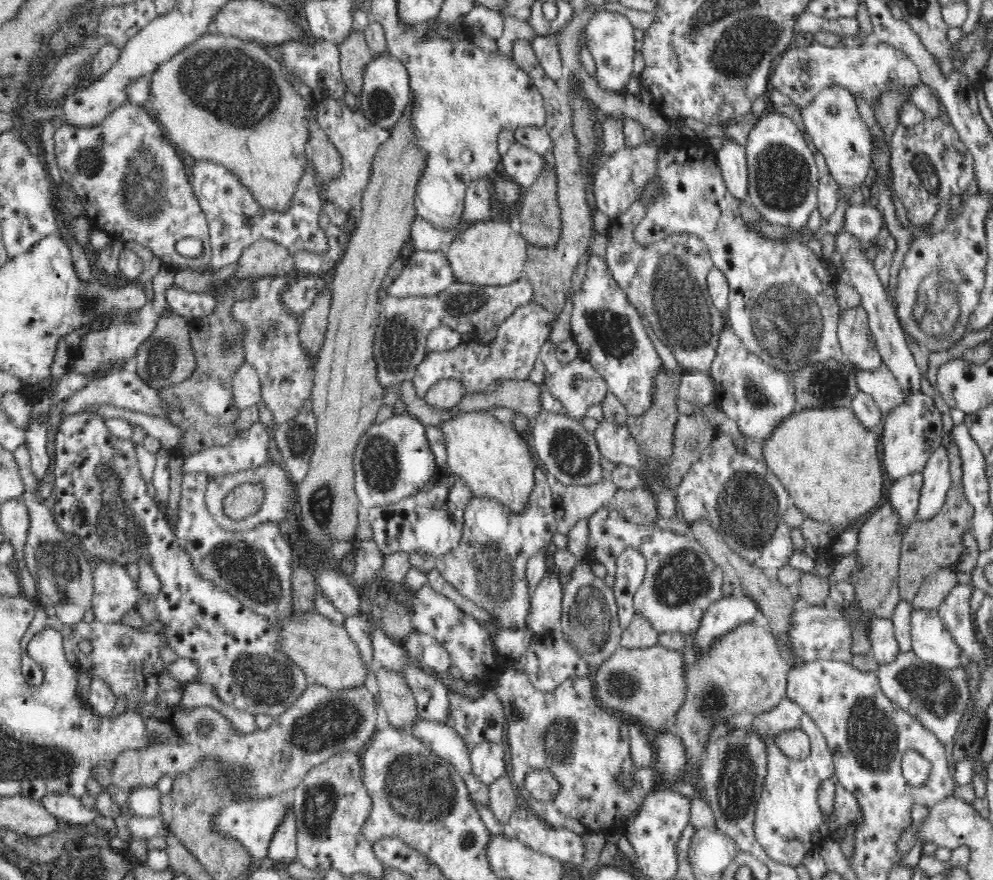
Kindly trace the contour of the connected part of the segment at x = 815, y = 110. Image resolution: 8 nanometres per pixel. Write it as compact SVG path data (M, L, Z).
M840 84L822 88L812 98L812 104L800 109L805 131L810 134L812 142L819 153L824 156L829 173L837 180L840 202L850 202L850 196L854 190L862 188L870 164L872 164L871 134L858 113L858 107L851 92Z

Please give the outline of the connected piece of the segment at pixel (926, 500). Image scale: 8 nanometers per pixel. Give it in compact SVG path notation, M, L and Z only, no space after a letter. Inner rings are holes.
M938 446L923 470L923 485L919 498L916 521L931 520L944 507L952 485L949 458L946 447Z

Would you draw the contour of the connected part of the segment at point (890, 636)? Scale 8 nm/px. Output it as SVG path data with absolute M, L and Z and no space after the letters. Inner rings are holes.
M874 617L867 626L867 637L880 665L892 662L900 653L892 619Z

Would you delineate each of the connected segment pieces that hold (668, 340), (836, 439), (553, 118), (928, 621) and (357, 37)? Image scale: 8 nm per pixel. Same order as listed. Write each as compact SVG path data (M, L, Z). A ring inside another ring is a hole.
M636 202L621 212L620 216L610 220L611 223L603 235L604 240L608 241L608 244L604 244L608 269L612 272L614 281L628 294L628 299L639 311L640 316L650 323L656 336L673 352L679 369L683 372L709 373L716 356L720 333L726 327L726 317L713 307L706 282L709 270L713 268L713 261L705 244L696 235L688 232L670 233L660 241L650 244L640 242L637 233L644 216L645 207Z
M851 406L838 408L797 408L782 424L776 426L774 434L768 439L767 443L763 444L762 454L769 470L777 475L779 486L787 491L789 498L794 500L794 504L800 509L804 517L825 522L836 530L841 530L846 526L861 522L866 515L870 514L870 510L876 508L880 504L880 500L882 500L882 488L884 488L884 484L882 484L882 466L880 466L880 458L878 458L878 434L866 430L866 425L855 415Z
M518 40L512 44L514 62L522 69L539 88L543 96L547 121L545 128L549 131L553 146L550 150L553 165L553 178L556 178L557 203L560 207L561 234L560 241L552 247L539 248L528 244L528 258L523 275L528 279L536 294L536 302L546 308L548 313L558 317L566 303L566 295L571 288L571 279L580 258L589 254L592 240L593 218L588 200L588 176L585 174L582 158L579 155L579 141L574 131L574 109L571 107L571 97L562 92L555 81L544 72L536 58L531 40Z
M913 609L911 648L920 660L940 668L956 668L964 658L963 650L944 626L937 609Z
M352 30L346 42L339 46L339 67L346 90L360 96L363 87L363 74L371 62L374 52L367 45L365 35Z

